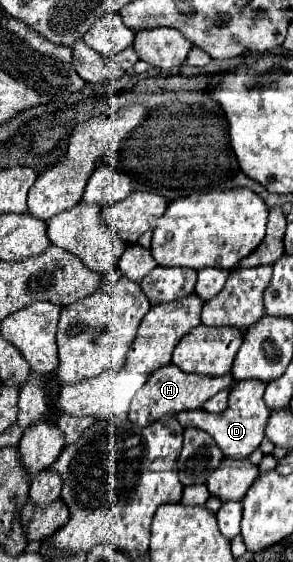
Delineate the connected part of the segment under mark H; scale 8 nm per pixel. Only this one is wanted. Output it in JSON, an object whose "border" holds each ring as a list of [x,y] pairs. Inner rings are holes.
{"border":[[[173,364],[163,366],[163,368],[155,370],[153,374],[149,374],[149,378],[145,382],[145,388],[141,388],[141,392],[137,392],[137,396],[133,398],[133,404],[129,408],[129,420],[133,424],[145,428],[145,426],[153,424],[155,420],[159,420],[167,414],[177,414],[177,412],[183,412],[183,410],[197,410],[213,394],[229,388],[231,384],[233,384],[231,374],[221,376],[221,378],[209,378],[209,376],[201,376],[201,374],[185,374]]]}

